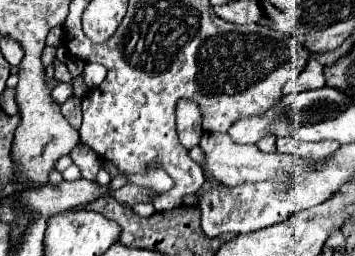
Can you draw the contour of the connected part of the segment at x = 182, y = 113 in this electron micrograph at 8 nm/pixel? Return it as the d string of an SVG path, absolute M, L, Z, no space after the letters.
M179 100L175 106L175 124L177 124L177 134L179 142L189 150L199 144L203 136L201 128L201 110L193 100Z

